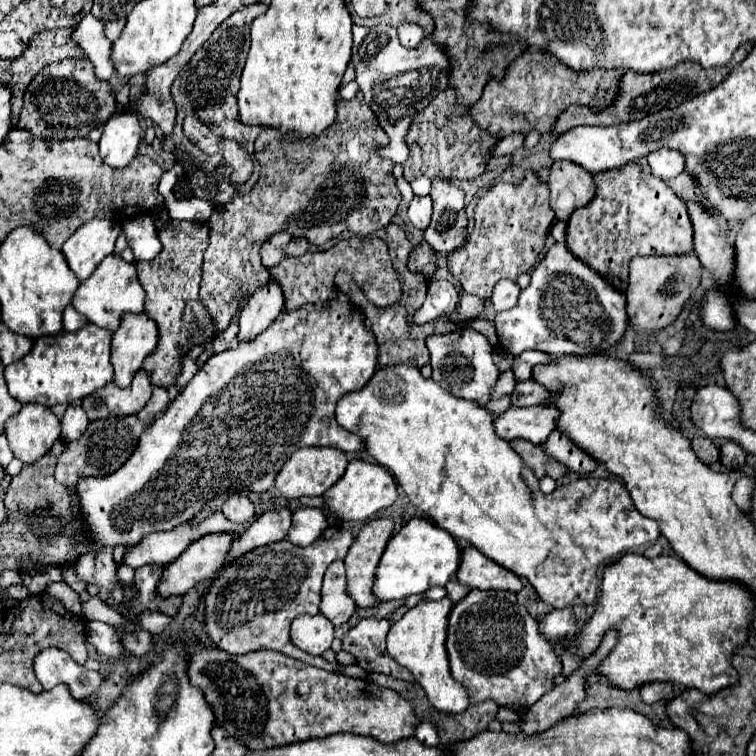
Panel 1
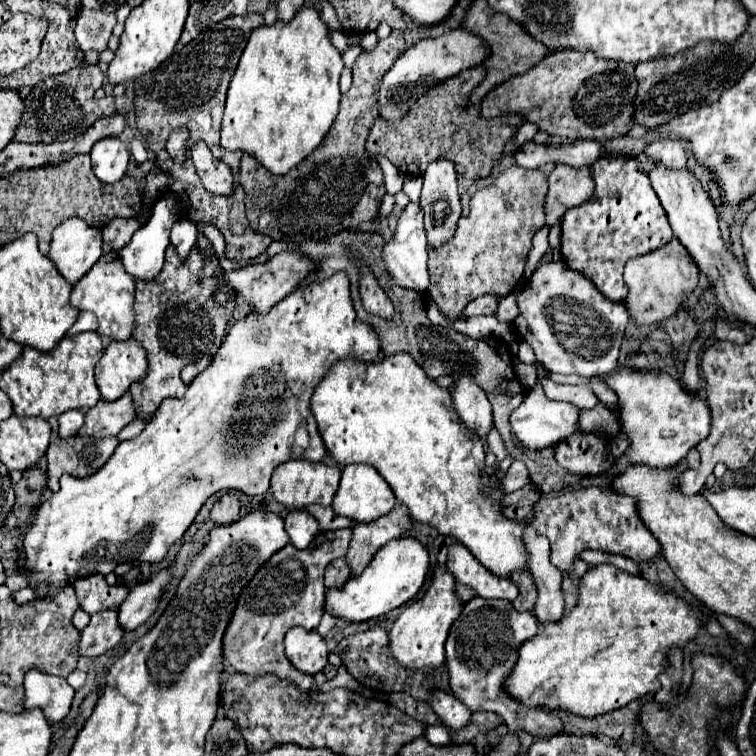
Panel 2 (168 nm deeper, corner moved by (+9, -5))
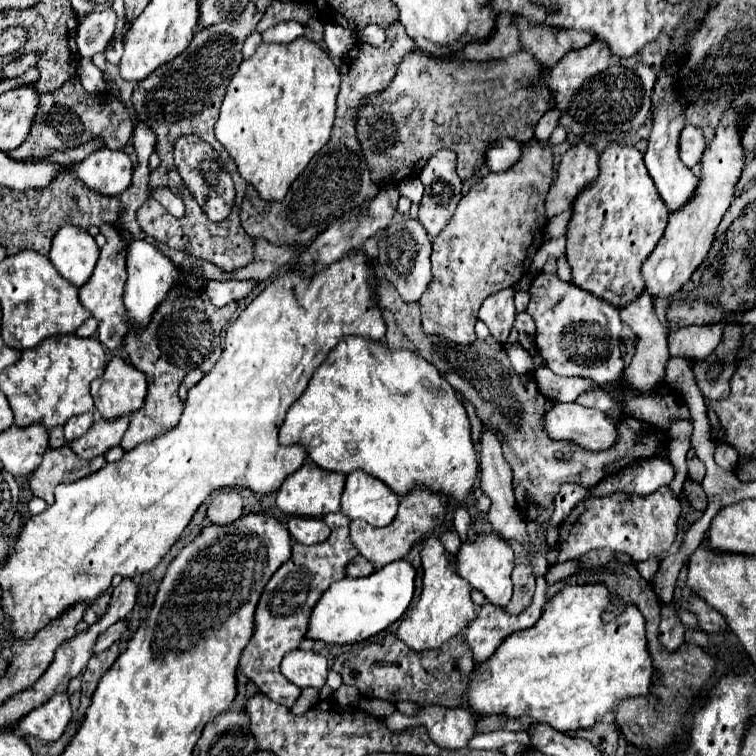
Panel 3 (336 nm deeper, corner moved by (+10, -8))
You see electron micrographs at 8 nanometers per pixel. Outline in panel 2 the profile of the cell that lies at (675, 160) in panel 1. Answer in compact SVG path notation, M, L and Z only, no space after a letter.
M678 139L654 141L644 149L644 153L652 165L662 165L666 169L682 169L686 167L686 159L688 159L686 145Z

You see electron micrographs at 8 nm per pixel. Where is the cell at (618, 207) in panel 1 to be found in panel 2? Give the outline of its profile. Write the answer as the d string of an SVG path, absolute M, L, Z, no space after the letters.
M622 155L604 157L602 161L598 161L590 167L590 173L596 183L594 195L580 207L568 209L566 215L562 217L560 251L562 251L564 263L570 269L586 275L598 287L598 291L602 295L606 295L612 301L624 301L624 297L628 294L628 287L622 279L622 269L624 269L626 261L632 257L640 257L640 255L660 249L662 245L666 245L674 239L674 233L670 229L666 211L662 209L662 205L658 205L658 195L654 193L646 171L642 169L642 165L636 157L622 157Z

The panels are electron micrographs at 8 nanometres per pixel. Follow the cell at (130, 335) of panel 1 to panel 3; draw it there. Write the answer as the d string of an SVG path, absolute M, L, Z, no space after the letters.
M113 358L105 374L91 384L91 396L101 418L117 420L139 410L147 396L147 380L143 372L121 358Z

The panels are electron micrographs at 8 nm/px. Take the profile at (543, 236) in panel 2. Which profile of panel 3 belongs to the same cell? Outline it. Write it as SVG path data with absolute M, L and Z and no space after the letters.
M567 210L567 212L555 216L555 218L549 222L547 228L545 228L545 232L547 232L551 238L561 238L561 236L565 236L565 232L567 232L569 220L571 220L571 212Z

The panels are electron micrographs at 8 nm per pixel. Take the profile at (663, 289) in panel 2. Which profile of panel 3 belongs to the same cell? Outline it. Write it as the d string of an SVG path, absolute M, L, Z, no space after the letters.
M731 110L725 112L715 128L713 140L707 144L703 158L701 158L701 176L697 184L697 192L683 204L679 210L669 214L669 224L665 228L663 238L659 240L655 252L645 260L641 274L647 282L647 292L653 298L671 300L671 296L691 278L695 268L707 258L711 244L715 240L715 230L731 206L735 198L735 186L743 174L745 166L745 152L741 146L741 136L745 130L745 118Z

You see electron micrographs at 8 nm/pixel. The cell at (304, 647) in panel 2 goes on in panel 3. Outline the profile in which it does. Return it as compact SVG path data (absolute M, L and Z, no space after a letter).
M293 650L281 662L281 674L299 688L321 690L327 680L327 658L311 650Z

